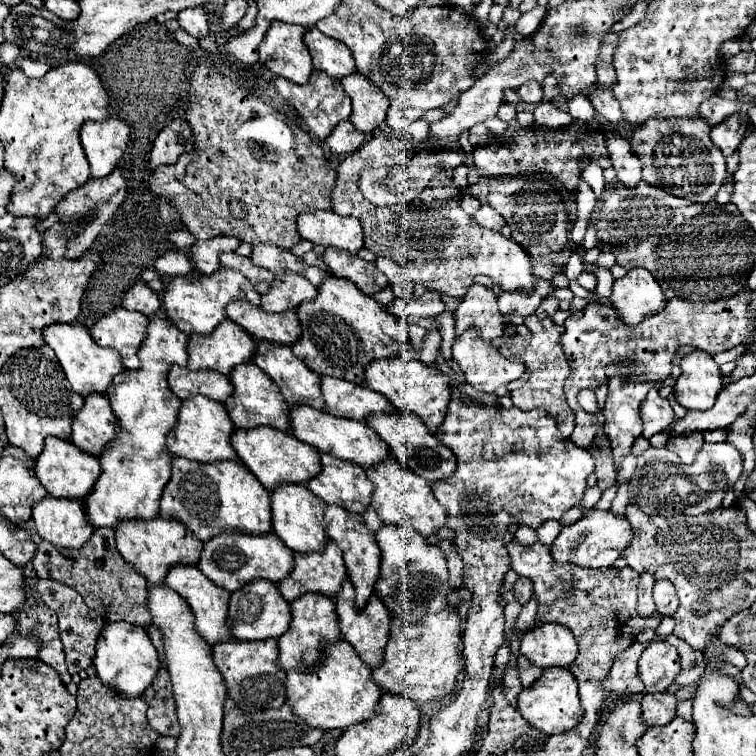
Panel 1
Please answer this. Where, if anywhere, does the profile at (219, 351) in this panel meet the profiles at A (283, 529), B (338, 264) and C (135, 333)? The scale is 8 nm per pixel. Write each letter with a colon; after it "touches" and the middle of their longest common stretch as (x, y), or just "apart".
A: apart
B: apart
C: apart

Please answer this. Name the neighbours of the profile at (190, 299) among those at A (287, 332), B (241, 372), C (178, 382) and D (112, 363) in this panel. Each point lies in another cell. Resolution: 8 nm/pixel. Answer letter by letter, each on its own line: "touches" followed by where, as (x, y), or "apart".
A: touches (238, 300)
B: apart
C: apart
D: apart

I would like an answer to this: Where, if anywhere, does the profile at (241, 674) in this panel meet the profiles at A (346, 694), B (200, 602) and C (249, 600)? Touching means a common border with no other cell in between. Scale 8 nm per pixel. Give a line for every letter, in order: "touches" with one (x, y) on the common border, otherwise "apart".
A: touches (286, 687)
B: touches (222, 642)
C: touches (255, 639)

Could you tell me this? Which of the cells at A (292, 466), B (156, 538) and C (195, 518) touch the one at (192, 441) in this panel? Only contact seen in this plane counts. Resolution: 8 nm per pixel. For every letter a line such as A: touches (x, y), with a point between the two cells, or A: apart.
A: touches (233, 446)
B: apart
C: touches (204, 461)

